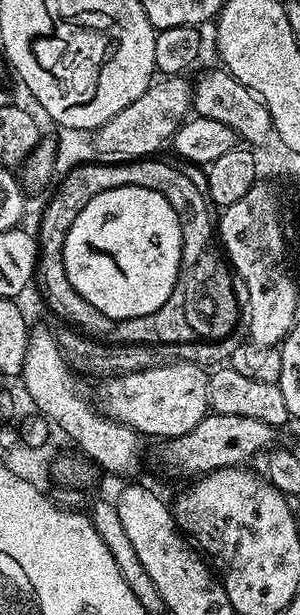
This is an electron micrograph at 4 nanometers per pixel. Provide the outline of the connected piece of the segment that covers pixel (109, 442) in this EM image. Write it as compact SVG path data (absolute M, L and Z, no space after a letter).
M33 325L28 338L28 350L24 354L20 383L26 387L31 402L38 407L35 409L55 429L62 428L68 439L75 440L78 443L77 451L97 465L103 473L111 472L114 476L132 475L142 460L143 437L127 424L110 419L97 407L94 409L86 401L77 379L79 377L66 362L63 345L60 342L58 344L44 325Z

